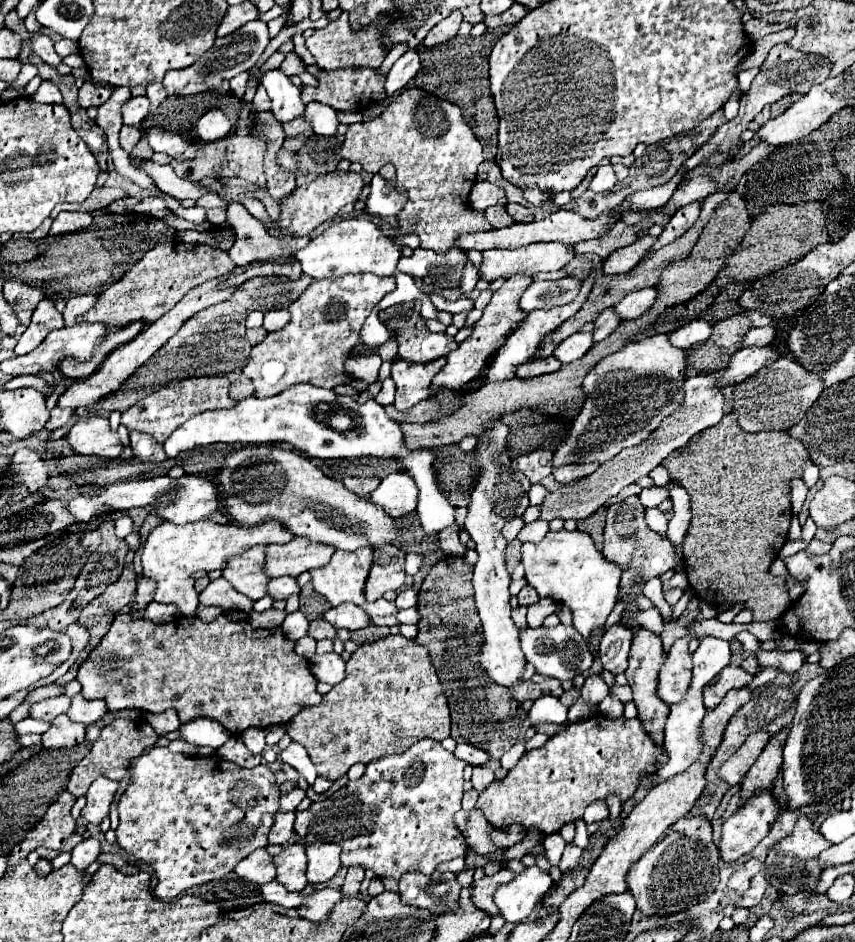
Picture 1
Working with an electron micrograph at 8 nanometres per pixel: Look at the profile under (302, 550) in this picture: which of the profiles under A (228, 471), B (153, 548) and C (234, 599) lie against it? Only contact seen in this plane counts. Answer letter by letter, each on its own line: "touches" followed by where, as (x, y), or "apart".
A: touches (315, 541)
B: touches (280, 543)
C: apart

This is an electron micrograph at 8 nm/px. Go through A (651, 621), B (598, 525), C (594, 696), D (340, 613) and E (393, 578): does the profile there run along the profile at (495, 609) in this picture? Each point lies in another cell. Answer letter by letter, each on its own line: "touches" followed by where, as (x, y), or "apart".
A: apart
B: apart
C: apart
D: apart
E: apart

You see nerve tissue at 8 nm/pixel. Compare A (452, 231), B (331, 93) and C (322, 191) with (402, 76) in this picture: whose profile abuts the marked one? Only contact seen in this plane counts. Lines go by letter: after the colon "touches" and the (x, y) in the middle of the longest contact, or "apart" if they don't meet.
A: touches (397, 93)
B: touches (384, 88)
C: apart

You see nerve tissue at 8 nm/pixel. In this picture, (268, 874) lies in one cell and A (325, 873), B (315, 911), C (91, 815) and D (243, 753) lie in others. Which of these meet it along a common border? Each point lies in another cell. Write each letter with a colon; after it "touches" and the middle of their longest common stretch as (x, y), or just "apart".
A: apart
B: apart
C: apart
D: apart

